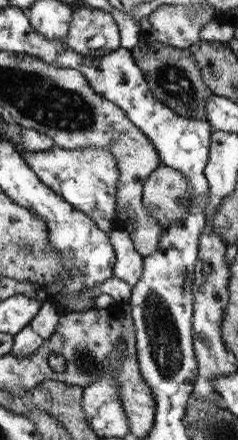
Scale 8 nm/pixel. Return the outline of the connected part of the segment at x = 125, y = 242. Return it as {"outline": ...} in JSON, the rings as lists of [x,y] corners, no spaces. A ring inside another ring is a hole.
{"outline":[[[118,227],[108,235],[117,253],[117,263],[113,271],[113,277],[127,282],[133,287],[142,276],[144,257],[136,252],[132,239],[123,228]]]}

